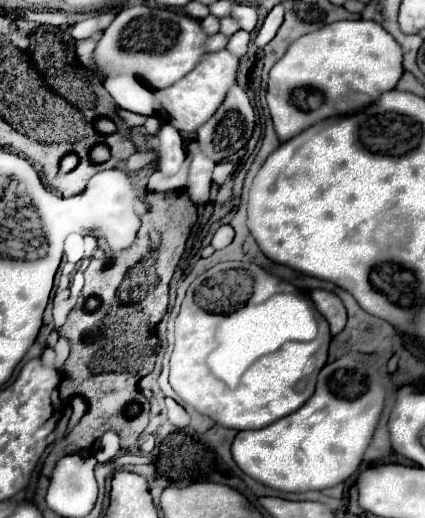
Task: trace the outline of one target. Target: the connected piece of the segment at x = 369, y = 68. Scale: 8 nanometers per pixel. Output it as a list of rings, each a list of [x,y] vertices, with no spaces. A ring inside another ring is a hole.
[[[335,21],[327,27],[321,27],[319,31],[307,33],[293,41],[287,49],[287,53],[271,67],[269,71],[269,87],[267,87],[267,105],[273,117],[273,125],[277,131],[277,137],[281,143],[287,139],[293,139],[299,135],[299,131],[335,115],[335,105],[339,99],[343,99],[349,93],[365,93],[373,99],[377,99],[381,93],[393,89],[403,73],[401,65],[401,47],[391,35],[375,21]],[[281,105],[287,105],[291,109],[291,115],[285,115],[281,111]]]

